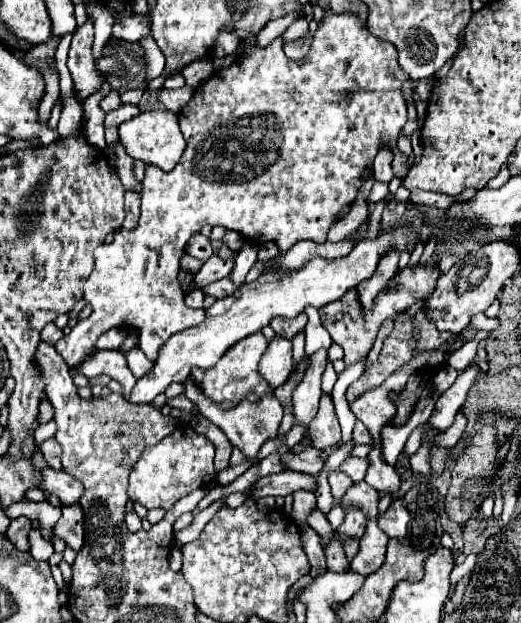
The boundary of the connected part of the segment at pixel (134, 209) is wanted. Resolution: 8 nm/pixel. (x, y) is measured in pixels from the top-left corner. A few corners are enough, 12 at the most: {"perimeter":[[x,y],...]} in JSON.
{"perimeter":[[126,191],[124,229],[140,219],[140,197]]}

